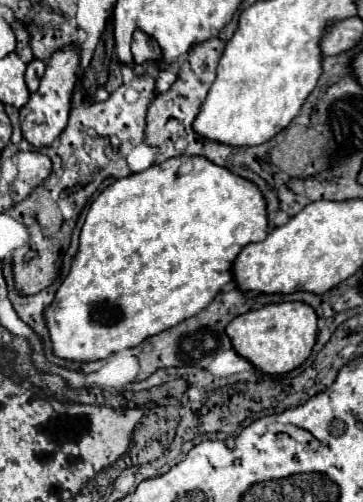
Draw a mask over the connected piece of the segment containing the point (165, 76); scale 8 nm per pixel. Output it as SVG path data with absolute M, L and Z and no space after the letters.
M168 70L159 71L155 80L156 95L163 93L170 89L171 85L176 81L177 74L173 74Z

